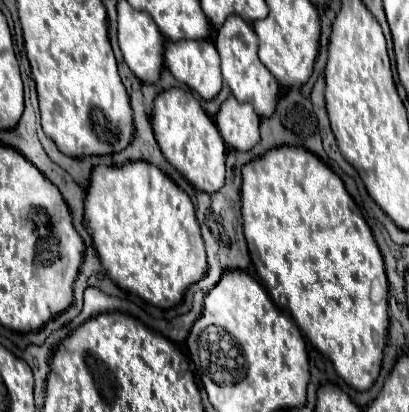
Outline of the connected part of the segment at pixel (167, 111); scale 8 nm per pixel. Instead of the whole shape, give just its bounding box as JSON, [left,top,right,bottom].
[152,88,226,192]

